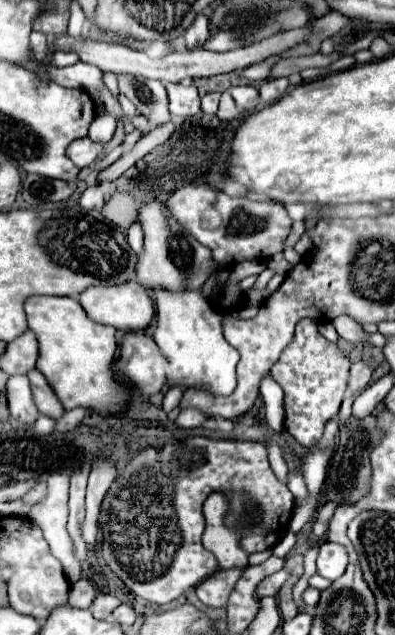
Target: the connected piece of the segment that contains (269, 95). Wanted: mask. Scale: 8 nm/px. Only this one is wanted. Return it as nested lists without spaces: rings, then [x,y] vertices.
[[[285,77],[281,79],[273,79],[273,81],[267,81],[267,83],[261,83],[259,87],[259,93],[261,93],[261,99],[263,103],[271,105],[275,101],[279,101],[283,95],[285,95],[285,89],[289,87],[289,81]]]

